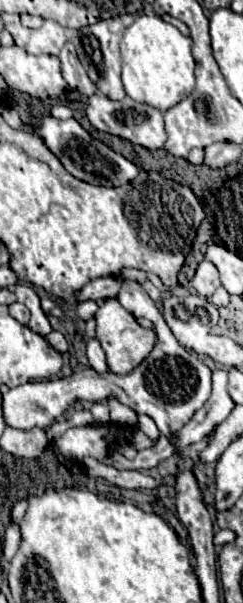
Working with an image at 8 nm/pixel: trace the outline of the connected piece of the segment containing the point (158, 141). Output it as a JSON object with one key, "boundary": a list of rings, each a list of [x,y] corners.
{"boundary":[[[101,93],[93,95],[89,99],[87,105],[87,117],[91,121],[91,125],[99,131],[117,135],[121,139],[131,141],[133,145],[143,145],[147,149],[161,149],[167,141],[167,131],[165,131],[165,121],[163,121],[163,113],[151,105],[145,103],[137,103],[129,97],[125,97],[123,101],[111,101],[107,97],[103,97]]]}

